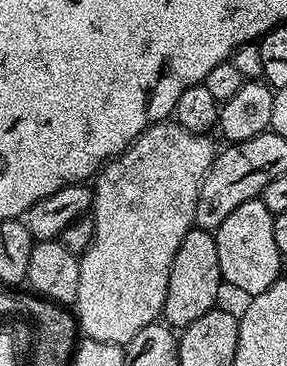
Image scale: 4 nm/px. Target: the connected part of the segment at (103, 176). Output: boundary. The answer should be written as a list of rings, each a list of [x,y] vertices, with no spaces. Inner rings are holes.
[[[173,119],[161,121],[158,125],[148,127],[142,134],[127,147],[123,153],[105,162],[96,180],[93,182],[94,204],[92,216],[94,219],[94,241],[88,247],[88,251],[81,254],[78,266],[80,267],[80,291],[76,302],[76,320],[78,328],[89,340],[100,343],[112,343],[113,345],[127,346],[130,340],[144,327],[155,324],[162,317],[164,307],[164,295],[168,291],[168,271],[172,267],[172,259],[176,259],[176,250],[180,247],[180,239],[184,239],[186,232],[194,225],[194,212],[196,211],[196,199],[200,195],[200,187],[204,175],[209,171],[211,163],[216,156],[216,148],[209,141],[209,136],[199,135],[188,131]]]

